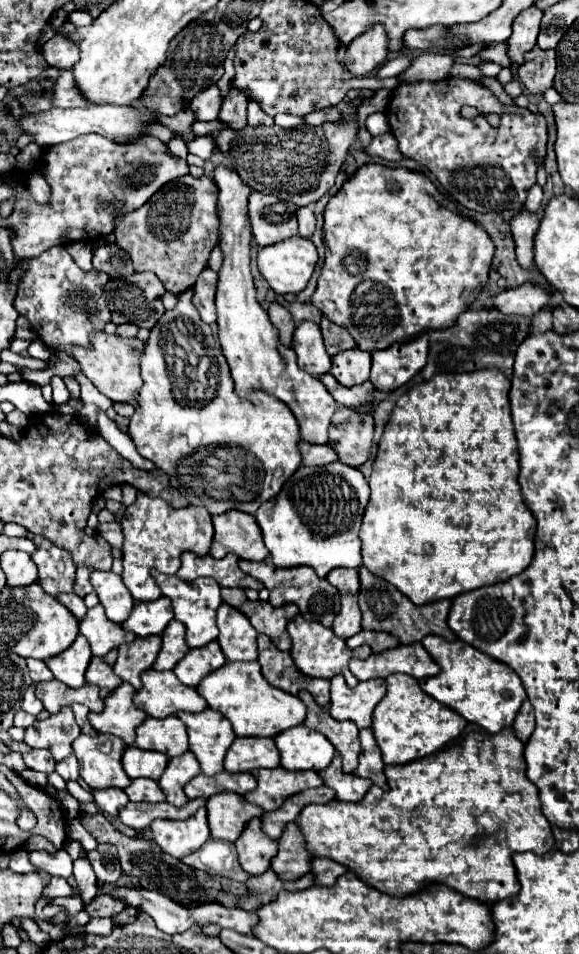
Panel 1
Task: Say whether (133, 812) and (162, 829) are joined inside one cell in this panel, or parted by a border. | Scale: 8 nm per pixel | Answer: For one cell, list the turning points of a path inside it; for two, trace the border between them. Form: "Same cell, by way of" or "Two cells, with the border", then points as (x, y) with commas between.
Two cells, with the border (148, 830), (148, 827), (153, 823), (153, 820), (187, 819), (189, 818), (189, 816), (193, 816), (193, 814), (197, 812), (199, 808), (206, 807)

